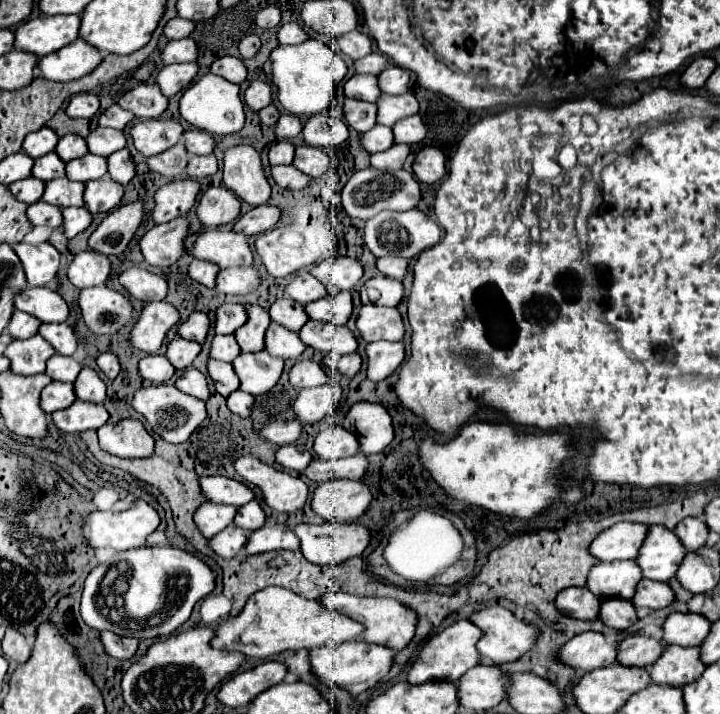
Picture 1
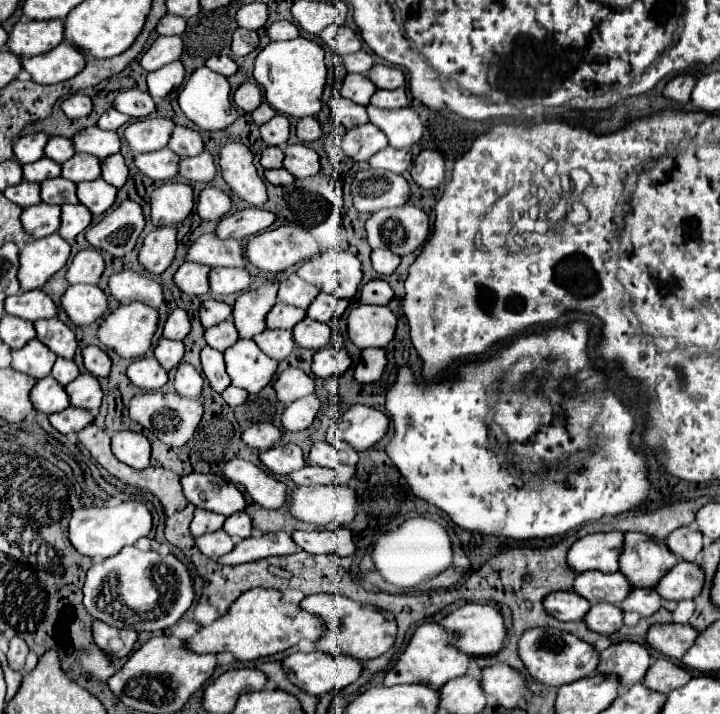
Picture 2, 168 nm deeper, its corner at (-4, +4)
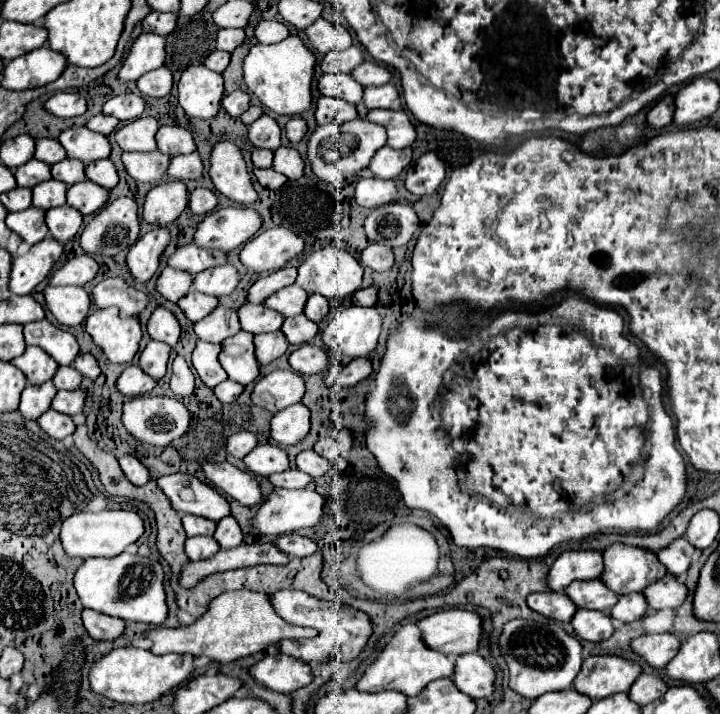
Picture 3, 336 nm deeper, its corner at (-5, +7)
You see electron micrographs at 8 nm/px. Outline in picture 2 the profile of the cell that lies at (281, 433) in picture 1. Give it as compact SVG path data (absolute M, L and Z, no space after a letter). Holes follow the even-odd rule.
M253 424L251 428L247 428L241 434L241 440L249 446L249 448L257 448L257 450L267 450L271 448L277 440L281 438L281 430L275 428L273 424Z

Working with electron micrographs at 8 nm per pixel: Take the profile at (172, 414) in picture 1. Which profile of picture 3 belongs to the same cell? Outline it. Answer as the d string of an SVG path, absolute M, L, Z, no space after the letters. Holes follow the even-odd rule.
M140 395L140 397L134 397L124 403L122 423L138 441L144 441L150 445L170 445L174 439L182 437L188 431L190 413L188 413L186 405L174 397Z

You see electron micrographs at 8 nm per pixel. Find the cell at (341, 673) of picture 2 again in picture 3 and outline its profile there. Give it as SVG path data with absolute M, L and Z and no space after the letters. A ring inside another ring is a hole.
M290 655L264 657L250 669L252 677L278 693L294 693L312 683L312 667L302 659L294 659Z

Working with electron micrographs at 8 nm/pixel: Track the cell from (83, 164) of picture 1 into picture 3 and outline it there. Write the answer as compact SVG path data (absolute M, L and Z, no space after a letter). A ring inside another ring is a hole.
M64 159L56 165L52 165L52 177L60 179L68 185L74 185L74 183L86 179L86 165L80 159Z

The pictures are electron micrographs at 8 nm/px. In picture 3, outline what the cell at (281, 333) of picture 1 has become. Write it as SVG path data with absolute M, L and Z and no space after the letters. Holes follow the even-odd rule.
M282 331L260 333L254 337L254 345L256 345L256 357L258 357L260 365L272 363L274 359L282 357L288 349L288 341Z

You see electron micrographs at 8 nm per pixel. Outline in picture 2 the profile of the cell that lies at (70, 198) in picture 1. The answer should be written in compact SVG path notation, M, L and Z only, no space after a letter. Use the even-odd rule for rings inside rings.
M51 178L41 182L41 200L45 204L79 204L77 194L75 194L75 184L65 180L65 178Z

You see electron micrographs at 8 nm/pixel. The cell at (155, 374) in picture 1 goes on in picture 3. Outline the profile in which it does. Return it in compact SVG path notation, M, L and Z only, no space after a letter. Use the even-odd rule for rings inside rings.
M136 363L134 365L128 365L122 375L118 377L116 381L116 387L122 395L126 397L136 397L136 395L144 395L144 393L150 393L154 387L156 387L156 379L150 377L148 373L144 373Z

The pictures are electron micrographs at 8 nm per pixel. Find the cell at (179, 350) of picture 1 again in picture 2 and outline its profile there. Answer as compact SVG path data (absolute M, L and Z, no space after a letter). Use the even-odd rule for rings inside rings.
M159 338L157 346L155 346L155 358L157 358L157 362L159 362L165 370L175 368L175 366L181 362L183 354L185 354L183 342L177 342L177 340Z

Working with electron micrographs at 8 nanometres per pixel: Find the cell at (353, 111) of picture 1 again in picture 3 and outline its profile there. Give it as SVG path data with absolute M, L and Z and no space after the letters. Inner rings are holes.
M320 97L316 105L316 121L318 125L326 123L346 123L358 117L358 111L354 105L336 99L336 97Z

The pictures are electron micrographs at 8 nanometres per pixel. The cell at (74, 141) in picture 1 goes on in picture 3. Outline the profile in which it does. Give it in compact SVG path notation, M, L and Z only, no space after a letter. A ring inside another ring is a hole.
M38 139L34 157L38 157L40 161L44 161L48 165L54 165L54 163L66 159L66 151L60 145L60 141L56 141L56 139Z

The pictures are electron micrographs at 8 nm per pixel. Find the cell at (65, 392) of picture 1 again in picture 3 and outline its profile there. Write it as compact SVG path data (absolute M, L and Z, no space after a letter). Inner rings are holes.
M46 381L42 385L28 385L22 391L18 409L26 419L38 419L42 413L50 409L54 395L56 395L56 387L52 381Z

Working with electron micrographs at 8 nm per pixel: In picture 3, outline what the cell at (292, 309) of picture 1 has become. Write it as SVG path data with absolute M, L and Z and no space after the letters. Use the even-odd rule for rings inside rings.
M242 305L238 309L240 315L240 323L244 331L250 331L254 335L258 333L268 333L268 331L278 331L284 323L284 315L280 315L278 311L268 309L266 305Z

